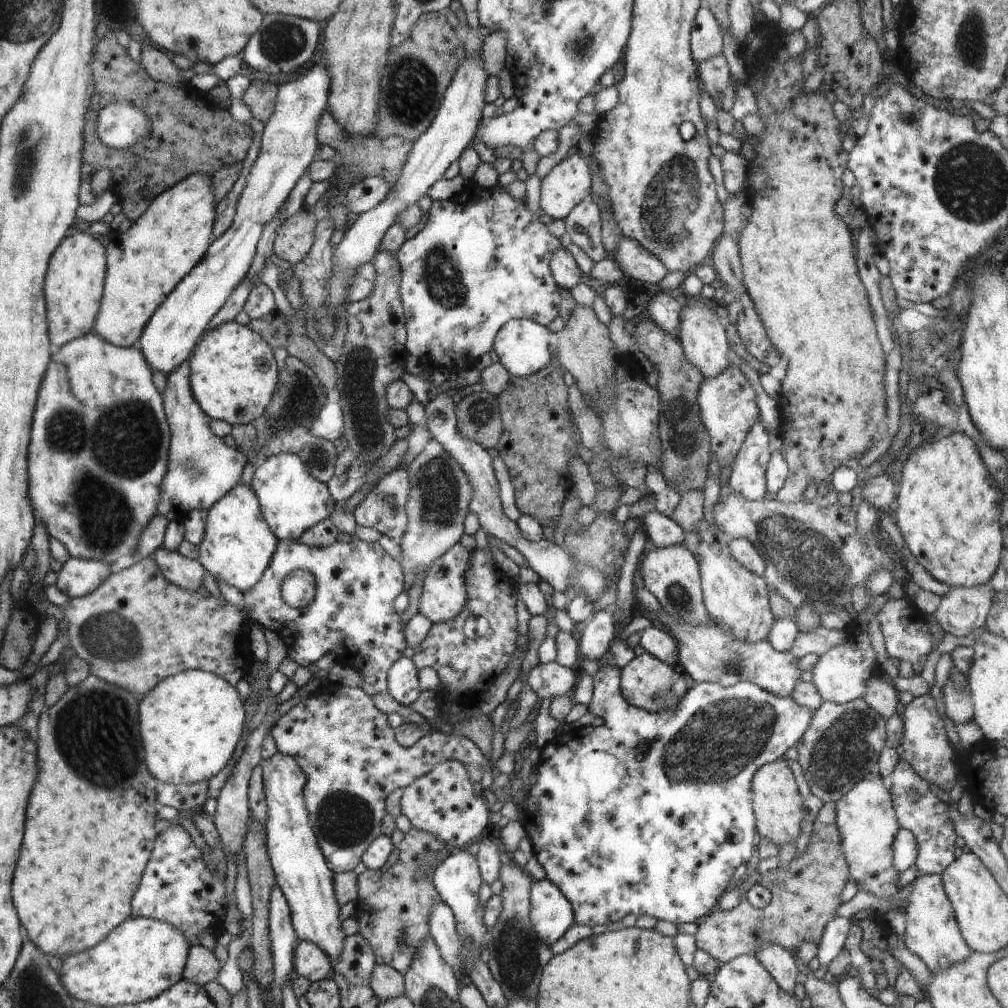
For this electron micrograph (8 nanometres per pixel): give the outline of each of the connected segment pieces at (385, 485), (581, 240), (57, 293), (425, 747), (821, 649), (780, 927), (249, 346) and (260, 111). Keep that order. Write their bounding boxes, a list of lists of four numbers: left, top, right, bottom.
[[353,463,412,542],[564,196,609,262],[46,232,106,346],[270,685,490,873],[790,625,845,658],[694,802,849,964],[191,321,278,426],[242,79,278,124]]

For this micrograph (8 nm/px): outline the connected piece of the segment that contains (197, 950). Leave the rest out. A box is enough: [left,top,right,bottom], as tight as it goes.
[184,943,220,986]

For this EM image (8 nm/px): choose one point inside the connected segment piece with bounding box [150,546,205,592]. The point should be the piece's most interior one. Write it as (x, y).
(187, 573)

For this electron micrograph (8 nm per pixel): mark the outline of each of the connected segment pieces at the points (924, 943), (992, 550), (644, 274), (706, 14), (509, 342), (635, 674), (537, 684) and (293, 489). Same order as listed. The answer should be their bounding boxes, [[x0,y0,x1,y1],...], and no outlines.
[[903,875,973,977],[893,430,1006,587],[614,236,669,286],[689,6,724,66],[494,319,550,376],[620,652,688,713],[526,661,577,700],[251,453,336,540]]

